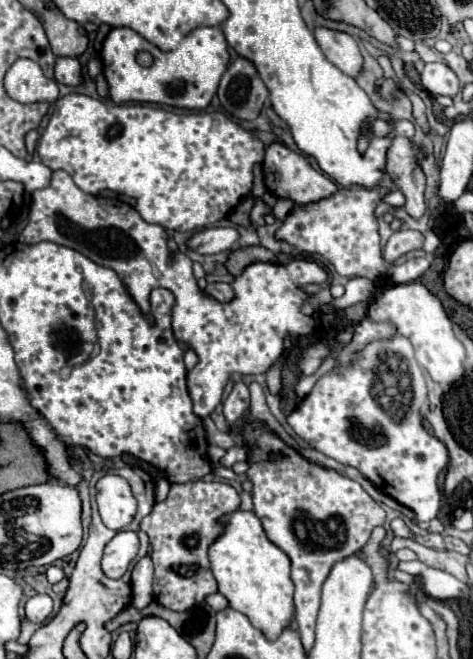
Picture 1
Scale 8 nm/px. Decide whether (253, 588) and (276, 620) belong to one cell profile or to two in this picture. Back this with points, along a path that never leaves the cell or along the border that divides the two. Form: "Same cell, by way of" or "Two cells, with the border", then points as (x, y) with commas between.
Same cell, by way of (264, 616), (274, 620)

